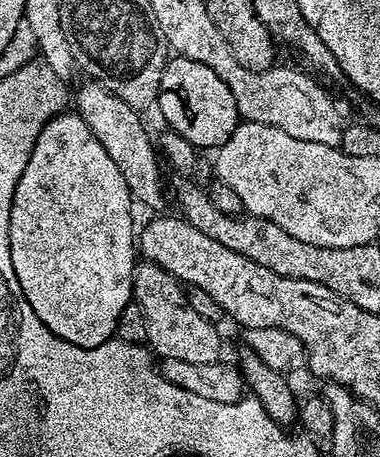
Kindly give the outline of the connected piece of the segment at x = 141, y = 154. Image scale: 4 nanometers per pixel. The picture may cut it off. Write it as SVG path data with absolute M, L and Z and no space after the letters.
M85 80L85 83L75 90L73 104L76 113L91 128L92 134L103 144L103 148L107 149L111 160L118 165L134 201L140 205L159 205L163 200L162 163L158 149L154 141L152 144L141 120L142 115L110 90L103 88L103 84L92 80Z

